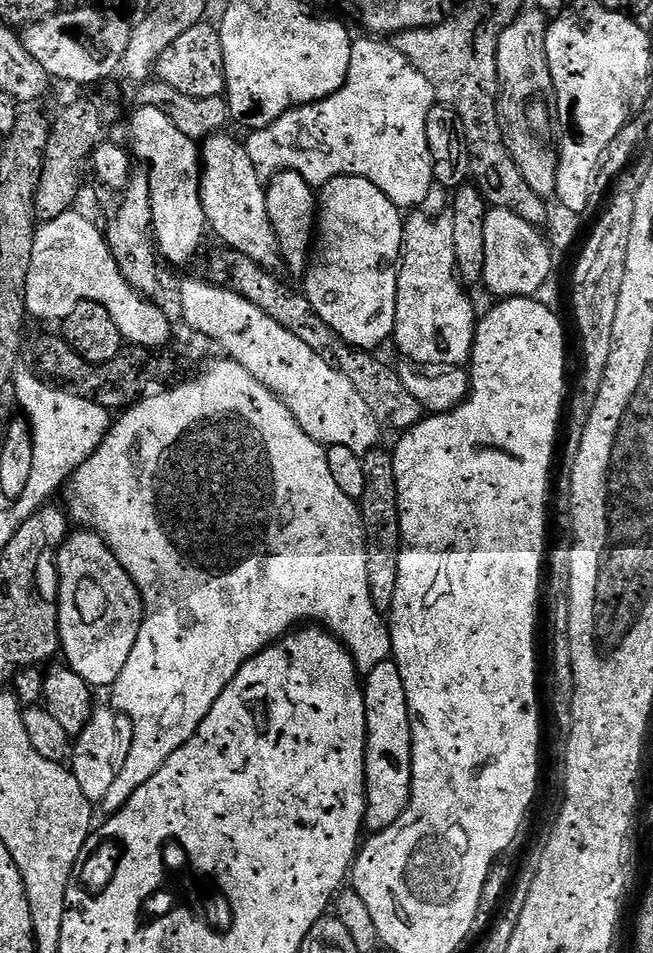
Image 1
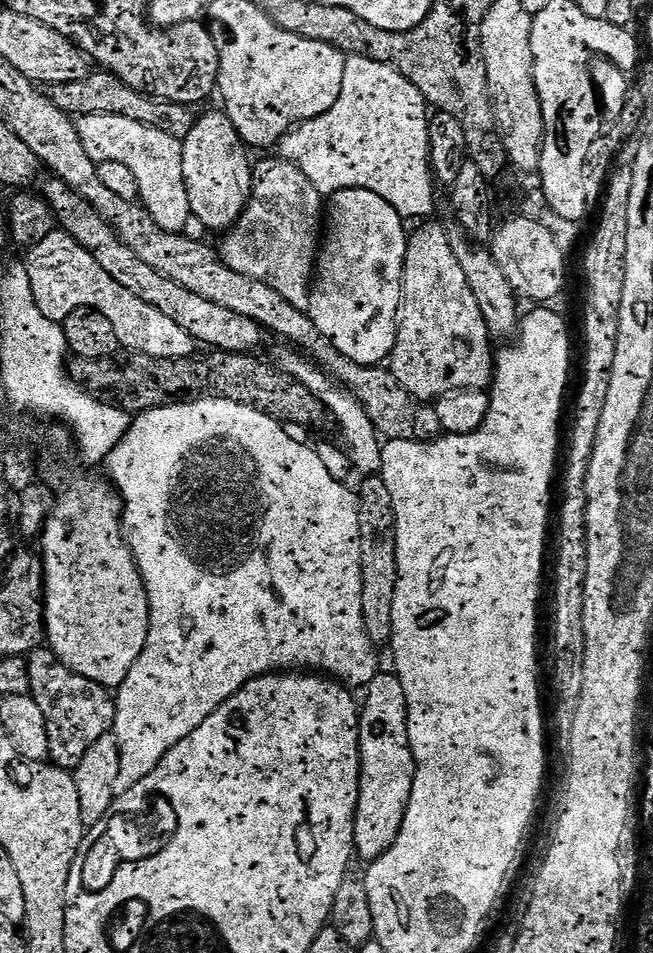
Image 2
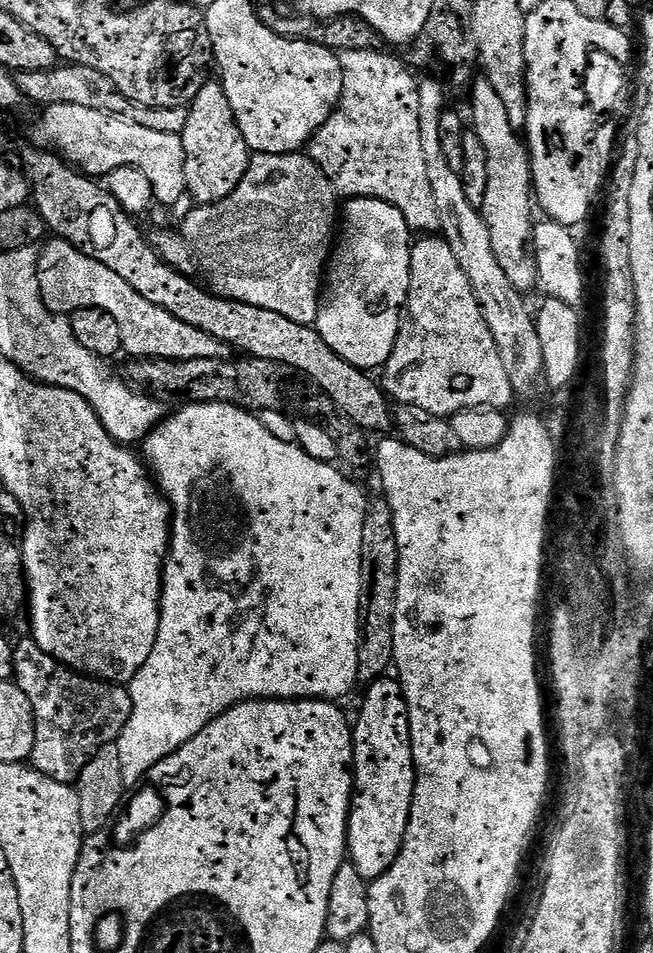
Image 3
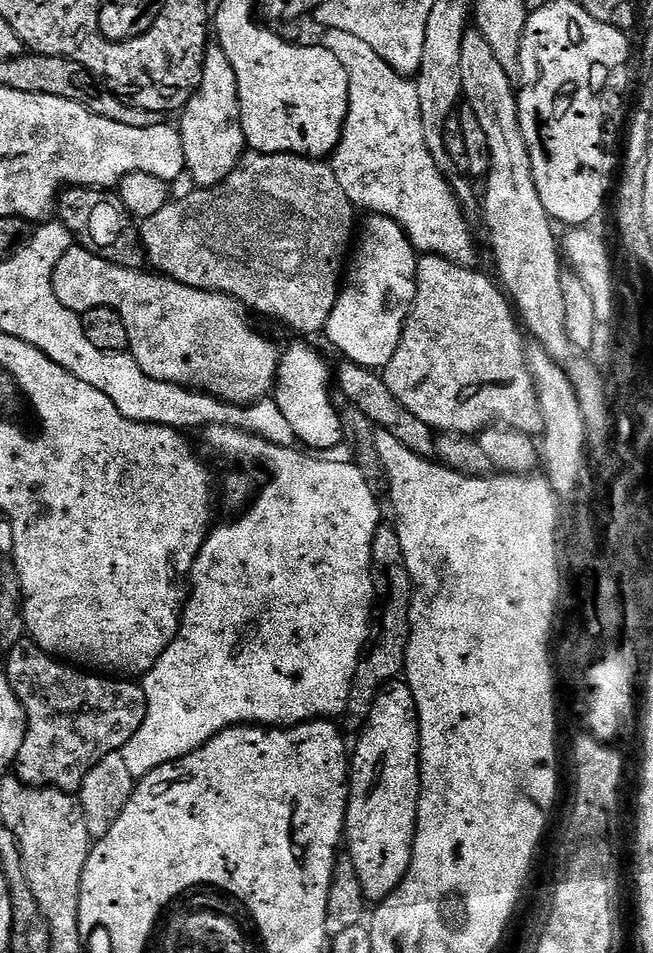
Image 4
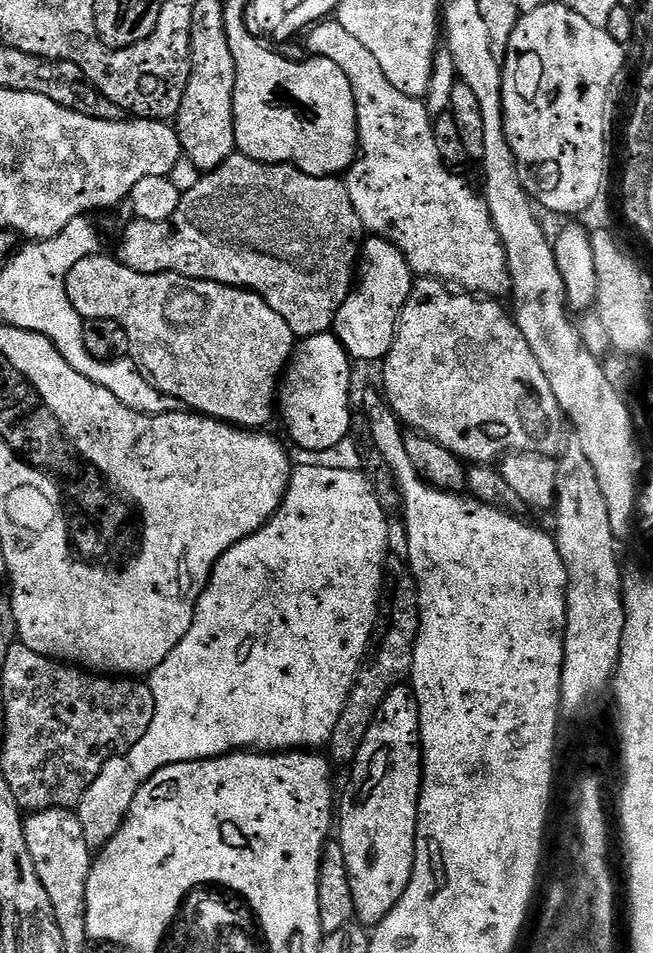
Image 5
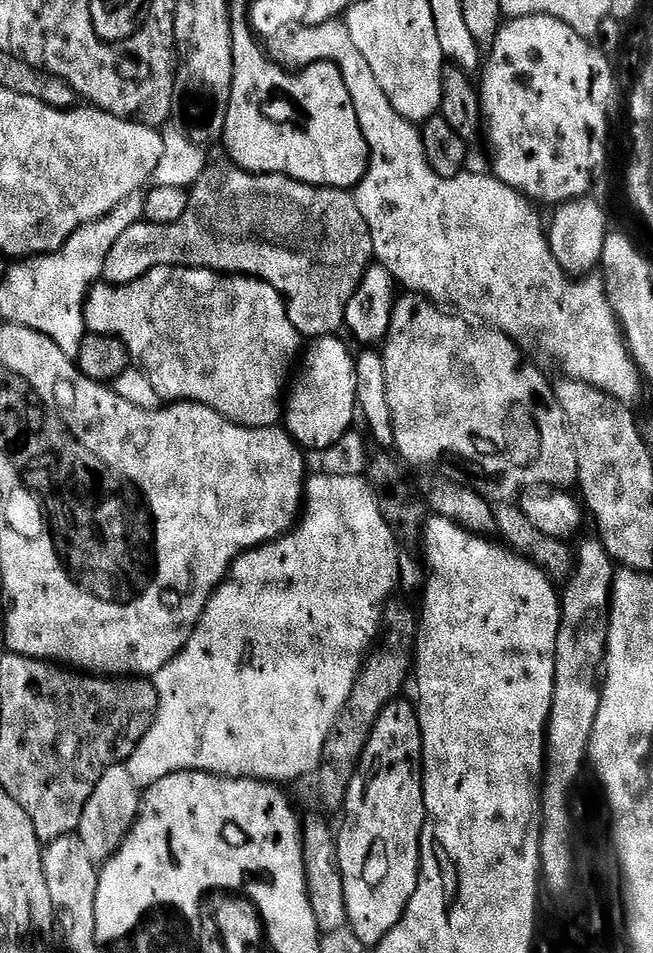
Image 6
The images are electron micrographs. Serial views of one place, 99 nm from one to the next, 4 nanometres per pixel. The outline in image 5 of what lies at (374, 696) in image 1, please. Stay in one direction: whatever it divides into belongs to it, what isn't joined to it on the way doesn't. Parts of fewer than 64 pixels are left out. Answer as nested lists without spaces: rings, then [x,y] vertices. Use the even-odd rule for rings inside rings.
[[[401,682],[389,688],[386,698],[372,724],[366,730],[366,738],[350,765],[352,781],[344,801],[338,804],[338,828],[340,824],[340,852],[352,879],[350,899],[356,907],[356,916],[364,926],[380,923],[402,898],[406,886],[412,881],[412,868],[416,865],[416,815],[422,783],[422,749],[420,746],[420,711],[416,694],[407,683]]]

